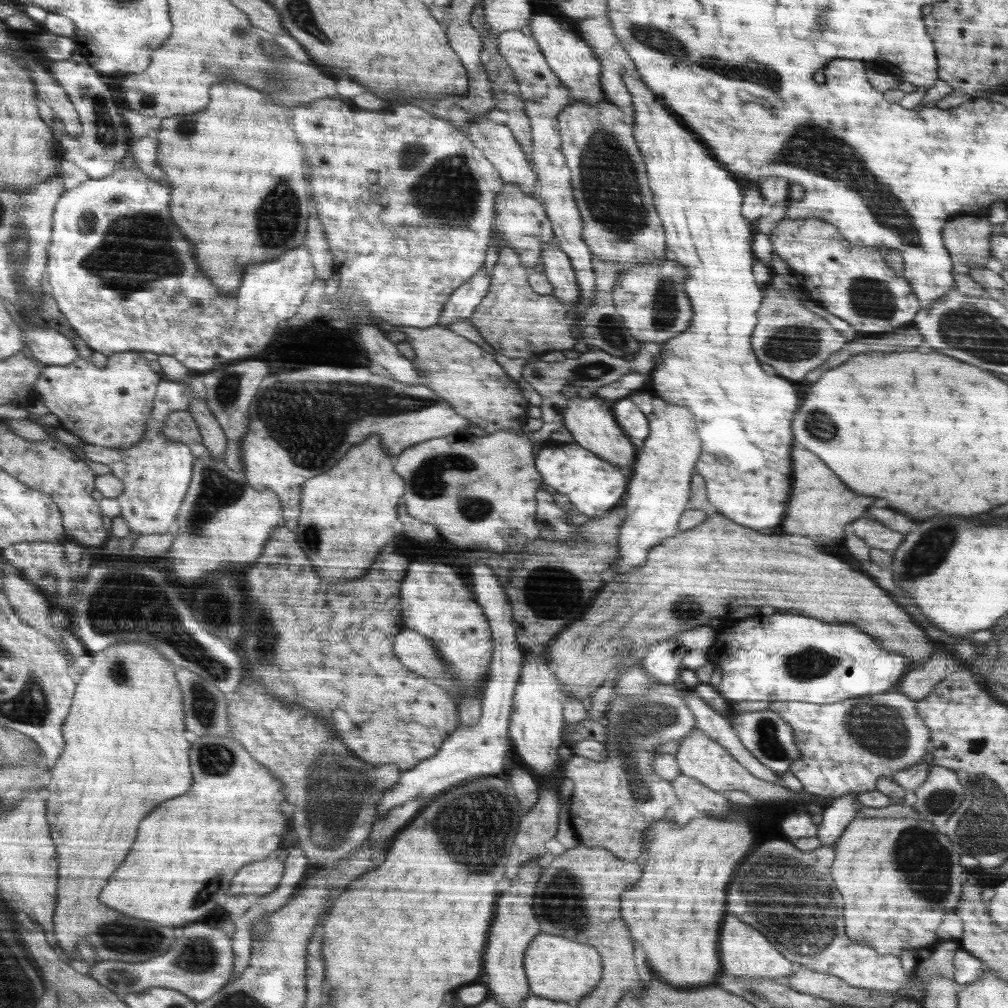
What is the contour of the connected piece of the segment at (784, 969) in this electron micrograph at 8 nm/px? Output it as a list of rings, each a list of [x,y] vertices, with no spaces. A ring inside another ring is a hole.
[[[728,916],[728,926],[724,926],[724,972],[732,977],[747,978],[784,978],[794,974],[796,964],[780,954],[772,944],[764,938],[760,931],[750,928],[734,916]]]

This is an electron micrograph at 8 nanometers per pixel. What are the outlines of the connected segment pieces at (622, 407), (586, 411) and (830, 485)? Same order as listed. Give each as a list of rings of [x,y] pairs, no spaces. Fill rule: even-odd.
[[[629,397],[618,399],[613,409],[616,411],[616,418],[619,419],[620,425],[628,433],[628,438],[636,443],[638,449],[642,449],[644,440],[650,434],[647,414],[630,401]]]
[[[594,395],[588,399],[578,396],[570,402],[568,407],[561,409],[563,424],[572,434],[576,444],[598,454],[600,458],[604,458],[605,462],[611,463],[611,466],[616,469],[628,471],[636,460],[636,450],[634,450],[632,442],[628,442],[628,438],[622,434],[620,426],[616,424],[610,406],[606,406],[603,401]]]
[[[796,450],[792,454],[792,466],[796,460],[796,482],[792,489],[791,505],[782,525],[776,528],[778,535],[802,535],[809,543],[820,548],[822,545],[839,545],[844,539],[844,526],[852,524],[860,518],[866,508],[874,502],[872,496],[858,496],[848,490],[834,471],[828,468],[816,454],[808,450]]]

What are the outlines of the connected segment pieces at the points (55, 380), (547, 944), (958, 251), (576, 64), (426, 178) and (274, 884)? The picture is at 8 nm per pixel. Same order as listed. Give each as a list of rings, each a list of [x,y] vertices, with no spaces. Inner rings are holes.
[[[134,351],[114,354],[110,357],[107,368],[99,368],[92,360],[79,357],[74,365],[46,366],[37,388],[43,403],[56,414],[65,429],[80,435],[84,441],[107,447],[131,449],[145,437],[145,430],[154,413],[155,401],[159,396],[159,384],[164,380],[162,372],[156,372],[149,366],[149,361]]]
[[[540,934],[535,940],[529,946],[532,950],[524,955],[524,966],[534,996],[576,1004],[596,989],[603,978],[603,959],[598,951],[550,934]]]
[[[952,216],[942,230],[944,246],[951,253],[954,265],[968,264],[986,268],[990,252],[991,223],[987,216]]]
[[[534,13],[528,22],[532,30],[532,36],[538,39],[543,53],[547,55],[547,62],[551,69],[559,77],[559,81],[571,90],[572,98],[576,102],[588,102],[594,106],[602,98],[602,89],[600,88],[600,63],[590,50],[584,39],[578,38],[572,32],[566,32],[560,26],[560,19],[546,13]]]
[[[324,98],[324,102],[316,100],[316,106],[300,106],[300,114],[296,114],[296,138],[300,138],[300,146],[304,146],[304,160],[308,166],[312,166],[312,175],[308,181],[308,194],[312,194],[312,208],[318,210],[318,216],[322,220],[326,240],[332,254],[332,268],[340,276],[340,290],[346,294],[358,294],[368,308],[368,312],[392,326],[414,327],[416,329],[429,328],[438,325],[444,305],[451,298],[451,294],[464,282],[474,277],[480,266],[484,264],[486,250],[490,246],[490,228],[492,228],[492,216],[494,216],[494,198],[498,197],[505,182],[500,177],[499,170],[488,159],[483,151],[477,147],[467,134],[452,127],[444,118],[432,116],[416,106],[400,106],[400,110],[394,112],[370,112],[361,110],[346,102],[334,98]],[[344,134],[354,134],[356,138],[344,140]]]
[[[276,856],[264,858],[264,862],[254,862],[250,866],[244,866],[236,874],[236,882],[230,890],[232,896],[236,894],[258,894],[269,895],[279,888],[280,881],[283,880],[285,862]]]

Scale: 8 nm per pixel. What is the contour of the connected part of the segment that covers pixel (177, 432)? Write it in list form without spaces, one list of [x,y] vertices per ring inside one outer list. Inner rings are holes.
[[[189,410],[175,412],[168,418],[164,435],[170,440],[180,441],[192,447],[192,451],[198,459],[209,452],[200,425]]]

